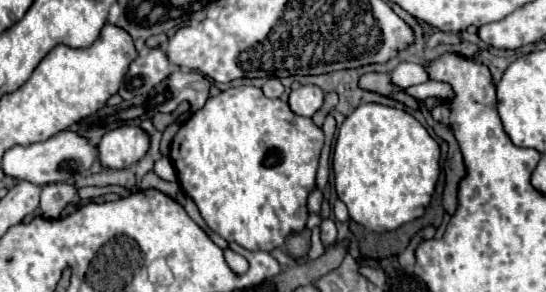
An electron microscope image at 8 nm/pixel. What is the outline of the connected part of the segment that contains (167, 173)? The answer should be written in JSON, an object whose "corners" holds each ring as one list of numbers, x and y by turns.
{"corners":[[162,157,154,163,154,173,160,177,160,179,166,179,166,181,176,181,176,171,172,167,172,161,168,157]]}

